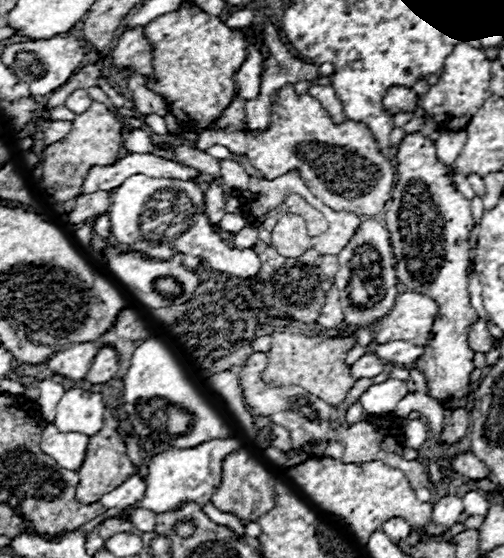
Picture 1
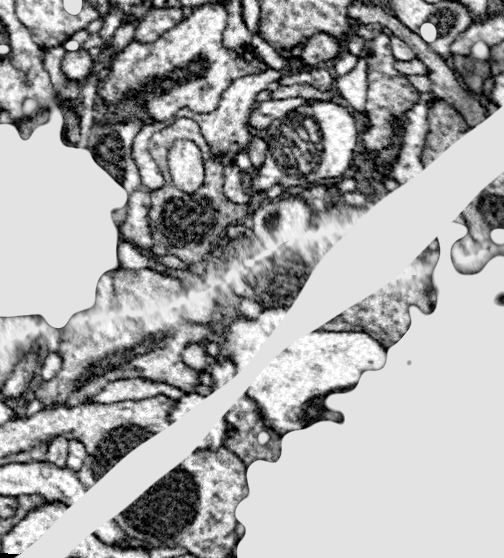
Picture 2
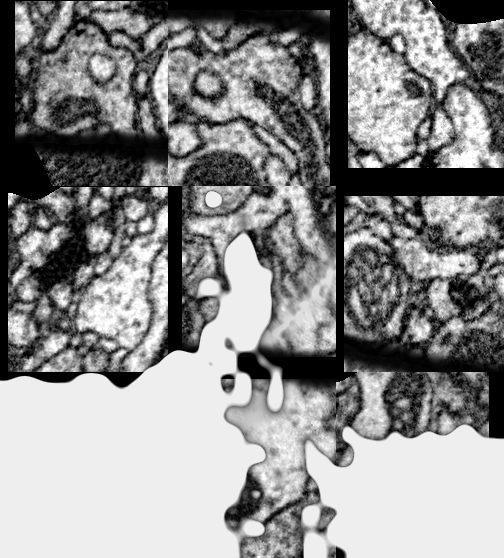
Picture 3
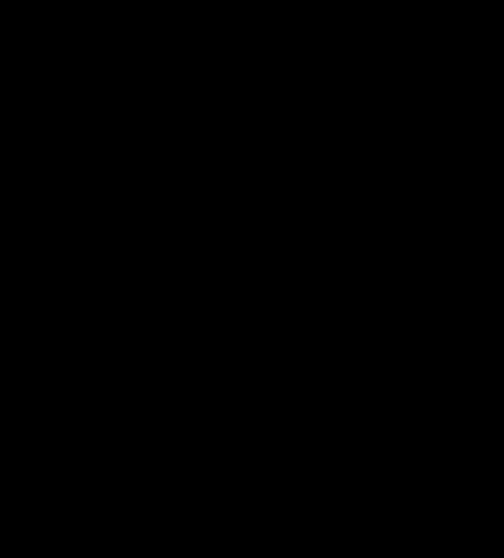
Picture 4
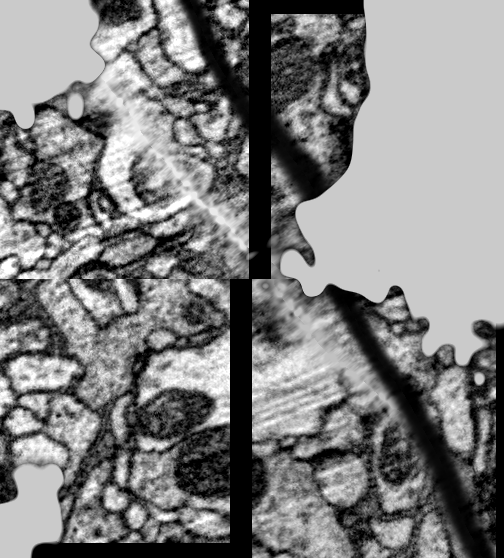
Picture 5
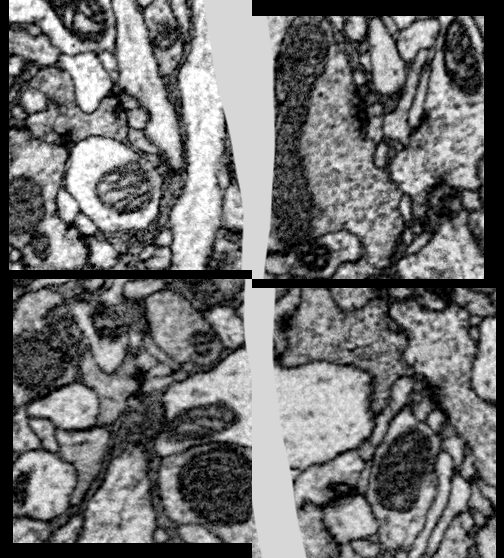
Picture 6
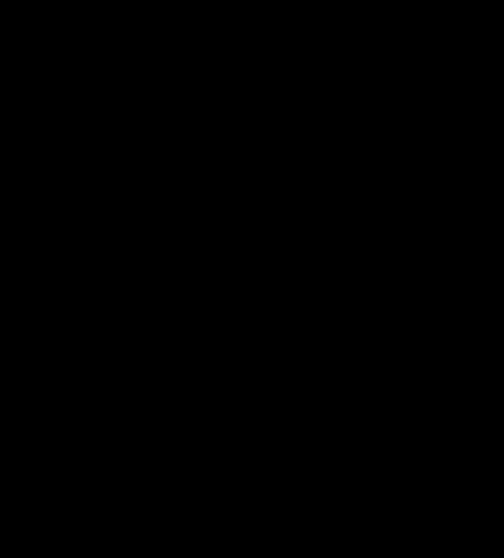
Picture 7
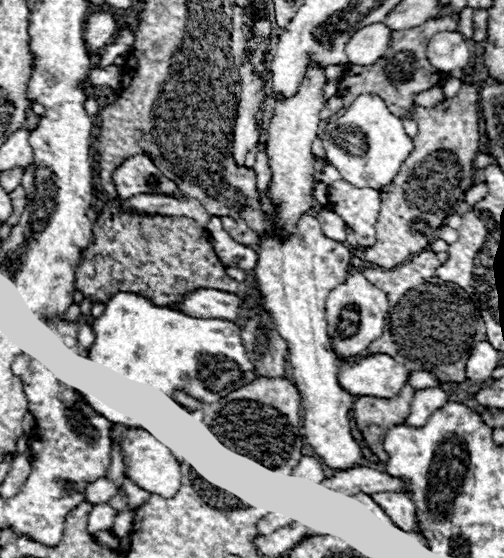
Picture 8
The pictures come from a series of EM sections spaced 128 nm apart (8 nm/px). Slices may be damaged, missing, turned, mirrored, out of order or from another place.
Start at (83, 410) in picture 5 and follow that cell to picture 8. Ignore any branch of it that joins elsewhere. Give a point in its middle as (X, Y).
(375, 416)

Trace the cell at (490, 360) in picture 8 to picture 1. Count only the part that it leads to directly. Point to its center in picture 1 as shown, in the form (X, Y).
(79, 410)

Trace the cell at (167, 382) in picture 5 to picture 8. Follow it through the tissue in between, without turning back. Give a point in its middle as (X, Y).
(148, 349)

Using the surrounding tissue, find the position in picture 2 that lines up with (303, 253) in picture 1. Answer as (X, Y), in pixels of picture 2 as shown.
(170, 183)

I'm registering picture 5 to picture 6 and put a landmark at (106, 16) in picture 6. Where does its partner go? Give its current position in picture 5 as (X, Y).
(152, 18)

